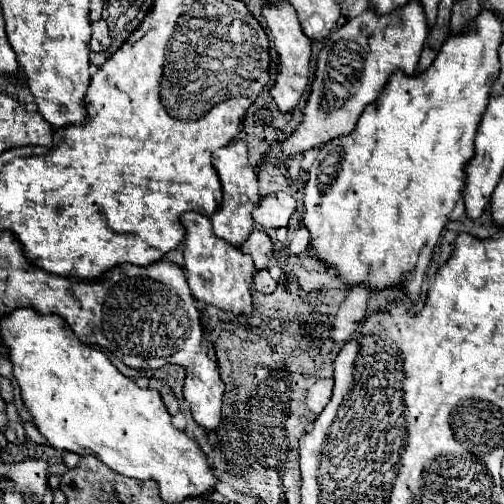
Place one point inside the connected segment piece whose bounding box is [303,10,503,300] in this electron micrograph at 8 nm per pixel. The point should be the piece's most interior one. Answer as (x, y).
(376, 201)

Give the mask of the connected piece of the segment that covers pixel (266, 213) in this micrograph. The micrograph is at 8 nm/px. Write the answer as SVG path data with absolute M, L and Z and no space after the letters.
M275 192L261 198L253 218L255 218L255 224L261 226L263 230L277 230L289 224L295 210L297 210L297 202L289 194Z

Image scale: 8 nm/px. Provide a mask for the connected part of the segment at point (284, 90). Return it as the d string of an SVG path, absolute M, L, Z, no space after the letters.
M279 2L279 4L269 4L263 8L263 16L267 20L267 26L273 34L275 40L275 50L279 54L279 72L275 78L275 86L271 88L271 96L277 102L281 112L291 112L303 98L303 94L307 92L307 88L311 86L311 40L305 36L305 32L301 30L297 12L291 4L287 2Z

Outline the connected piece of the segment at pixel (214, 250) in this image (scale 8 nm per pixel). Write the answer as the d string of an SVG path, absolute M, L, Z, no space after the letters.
M199 212L183 214L183 226L187 230L185 236L185 278L191 288L193 298L203 300L205 304L213 304L225 312L233 312L235 316L247 316L253 312L251 284L255 266L247 254L239 248L227 246L221 238L215 236L211 228L211 220Z

